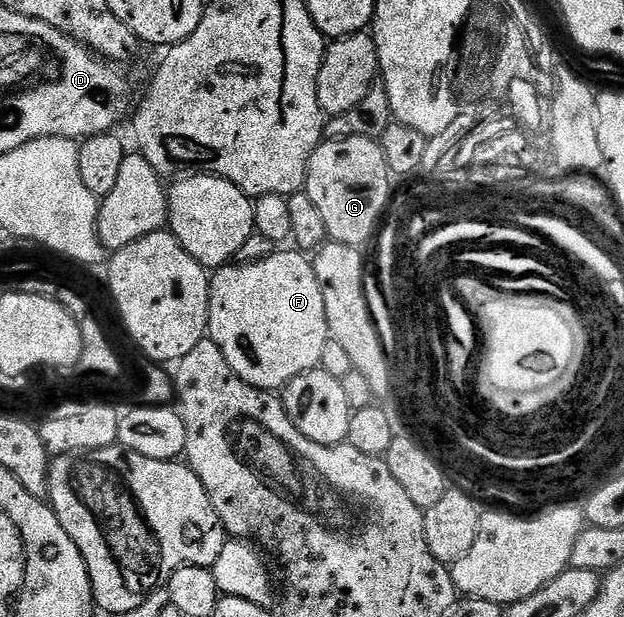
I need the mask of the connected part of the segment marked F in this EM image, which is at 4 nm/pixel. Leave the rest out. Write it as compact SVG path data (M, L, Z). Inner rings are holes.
M280 249L265 260L220 266L210 275L208 335L229 360L229 368L258 390L282 391L297 376L316 369L329 340L325 296L321 296L312 259L298 249L290 249Z

